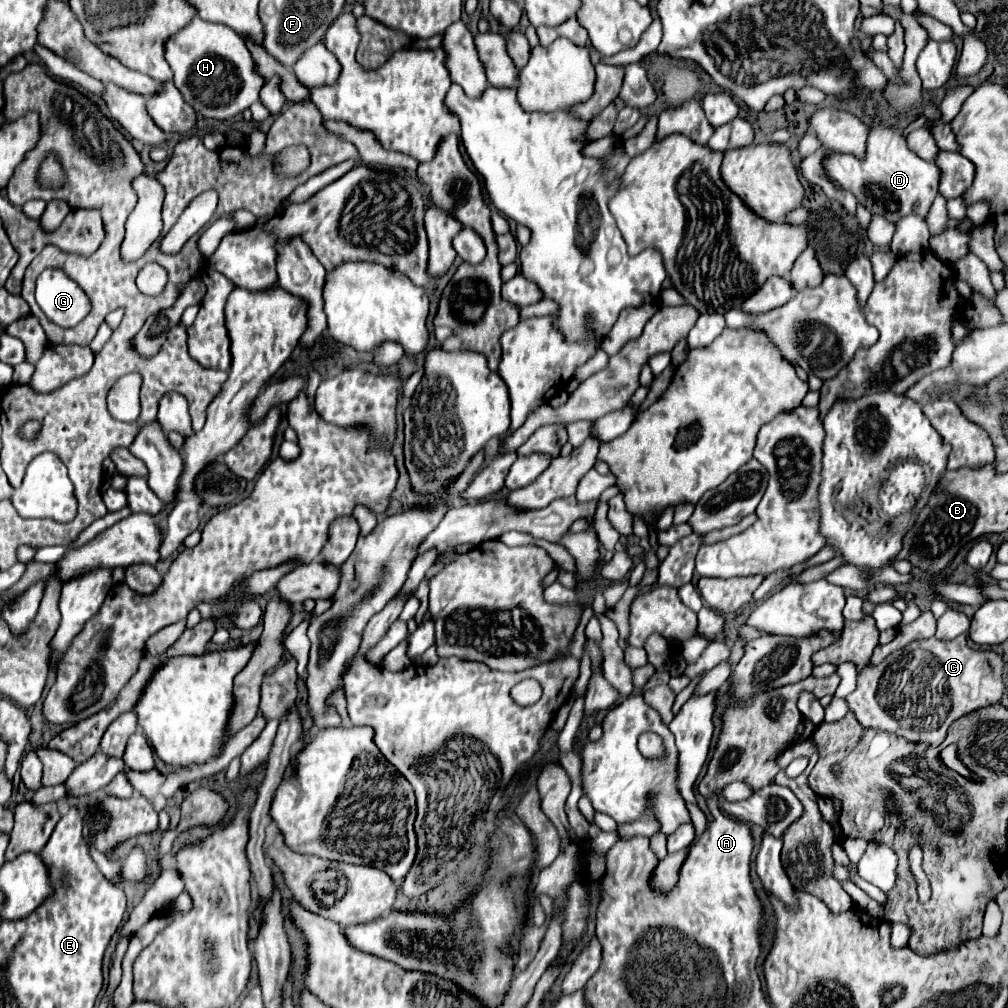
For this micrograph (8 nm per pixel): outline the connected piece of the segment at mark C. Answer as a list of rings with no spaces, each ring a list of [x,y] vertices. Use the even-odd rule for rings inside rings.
[[[866,616],[860,622],[846,620],[840,638],[812,656],[814,666],[826,662],[842,664],[846,660],[858,666],[858,688],[850,694],[848,704],[866,730],[874,728],[892,732],[916,744],[922,742],[926,746],[940,746],[954,720],[974,712],[976,708],[998,704],[1004,694],[1002,658],[992,650],[968,646],[966,636],[958,636],[948,642],[936,638],[912,642],[904,650],[888,656],[882,664],[870,666],[870,656],[876,644],[878,630],[874,618]]]

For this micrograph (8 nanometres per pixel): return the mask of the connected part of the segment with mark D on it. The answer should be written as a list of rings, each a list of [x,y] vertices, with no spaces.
[[[878,124],[870,128],[866,160],[856,160],[852,154],[828,154],[826,172],[842,188],[848,188],[860,204],[872,214],[882,214],[890,222],[898,222],[908,214],[916,214],[926,220],[928,210],[938,196],[940,168],[916,156],[908,146],[906,138],[890,126]]]

